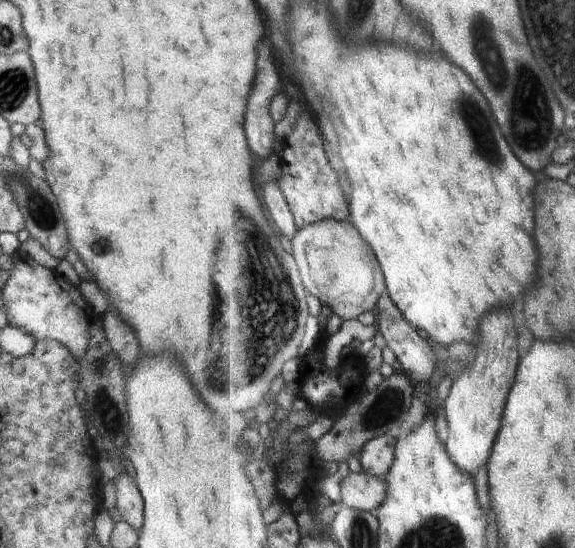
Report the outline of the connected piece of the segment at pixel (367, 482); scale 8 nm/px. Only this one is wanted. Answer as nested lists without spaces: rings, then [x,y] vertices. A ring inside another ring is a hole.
[[[363,470],[360,473],[350,471],[341,485],[341,504],[376,513],[385,503],[387,489],[389,489],[387,483],[386,479],[373,477]]]

